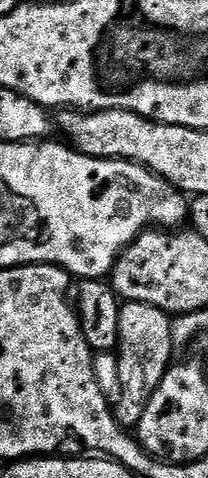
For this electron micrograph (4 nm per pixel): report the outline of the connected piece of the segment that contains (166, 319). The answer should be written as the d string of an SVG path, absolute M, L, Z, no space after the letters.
M124 303L120 307L117 349L120 386L113 411L115 421L125 429L131 430L139 425L141 414L145 414L145 406L149 406L149 398L153 398L157 386L161 386L161 378L165 378L168 368L173 363L171 351L176 351L177 346L173 342L171 321L172 317L157 310L157 306Z

